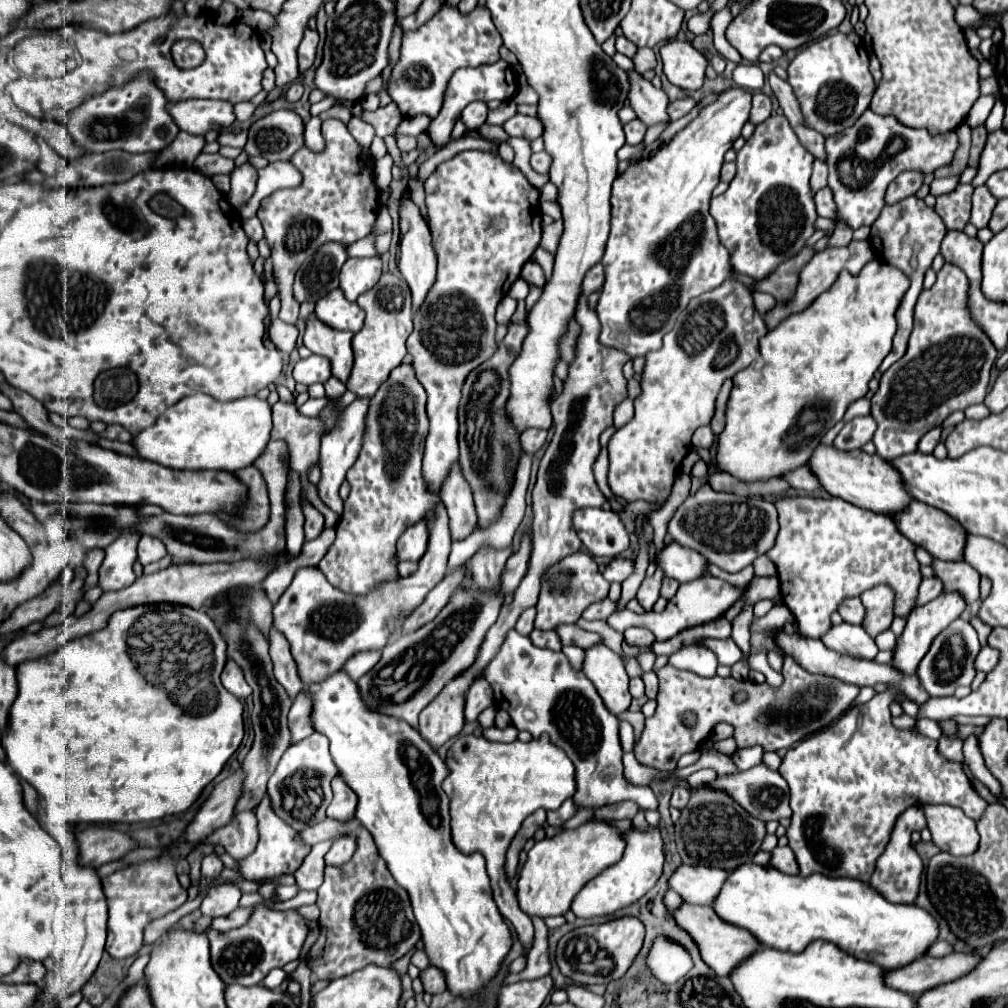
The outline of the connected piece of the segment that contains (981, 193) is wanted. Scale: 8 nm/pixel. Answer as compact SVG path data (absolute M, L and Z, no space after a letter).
M985 186L975 188L973 210L971 210L969 224L973 224L975 228L985 228L987 222L989 222L989 218L991 218L991 212L993 212L995 204L997 204L997 200L991 196L991 192Z

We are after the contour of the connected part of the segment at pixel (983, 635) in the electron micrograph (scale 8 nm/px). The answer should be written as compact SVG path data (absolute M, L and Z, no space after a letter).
M973 616L971 618L971 626L977 630L977 634L979 634L979 640L981 640L981 644L985 646L987 644L987 636L989 636L989 632L991 632L991 628L981 620L981 618L977 618L977 616Z

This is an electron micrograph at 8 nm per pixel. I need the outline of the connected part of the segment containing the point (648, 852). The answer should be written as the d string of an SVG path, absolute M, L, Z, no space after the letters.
M631 828L625 832L625 852L621 860L609 868L605 868L599 876L589 880L585 888L579 892L577 900L573 902L573 912L577 918L593 918L613 914L619 908L625 908L645 896L659 880L663 872L663 838L659 828Z

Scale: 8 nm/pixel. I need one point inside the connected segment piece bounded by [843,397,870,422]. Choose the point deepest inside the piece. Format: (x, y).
(862, 407)

